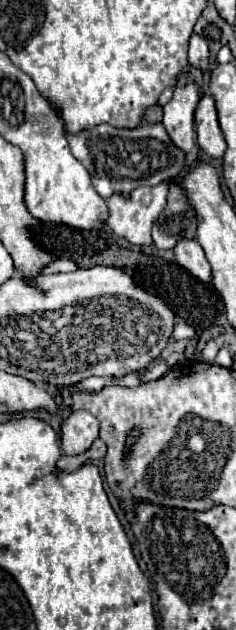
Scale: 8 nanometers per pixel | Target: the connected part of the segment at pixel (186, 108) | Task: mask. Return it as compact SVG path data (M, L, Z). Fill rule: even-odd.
M193 82L185 86L177 86L173 90L171 102L165 106L163 126L169 138L187 152L187 164L197 156L195 144L195 126L193 126L193 112L201 98L201 88Z

